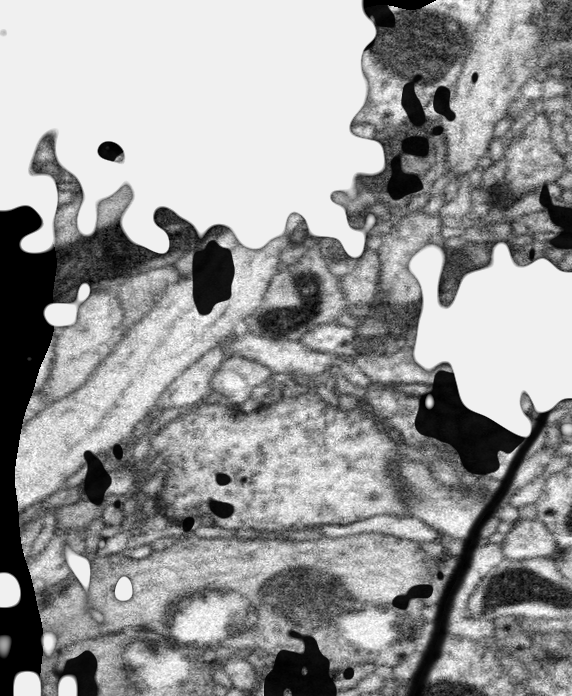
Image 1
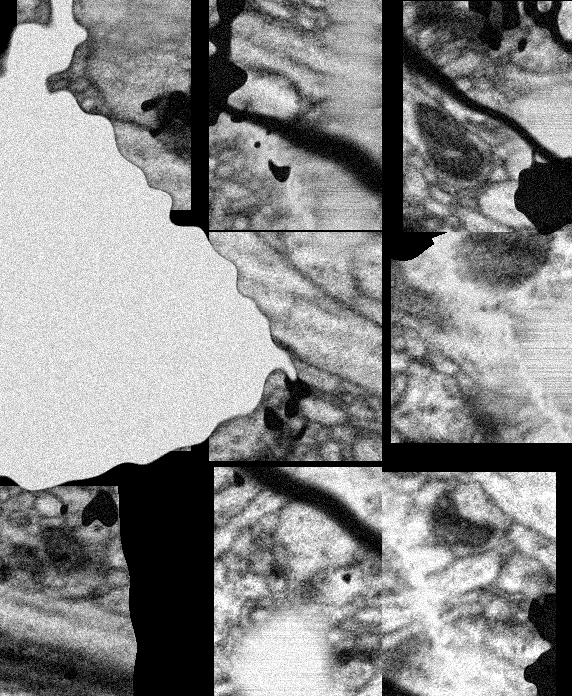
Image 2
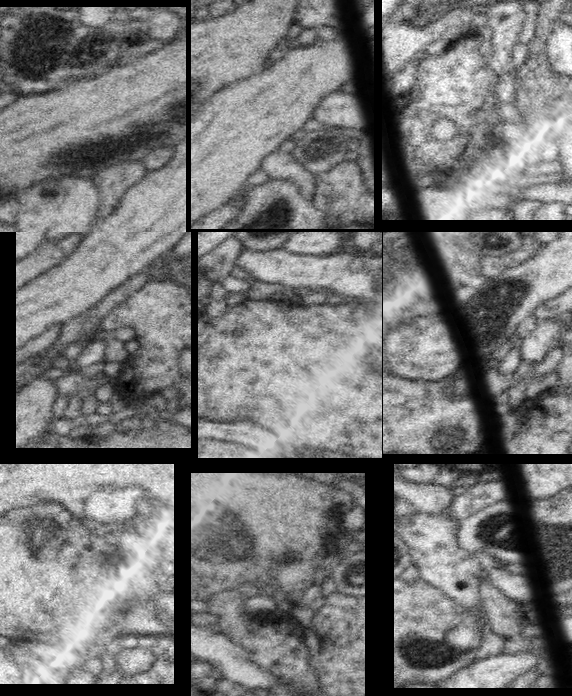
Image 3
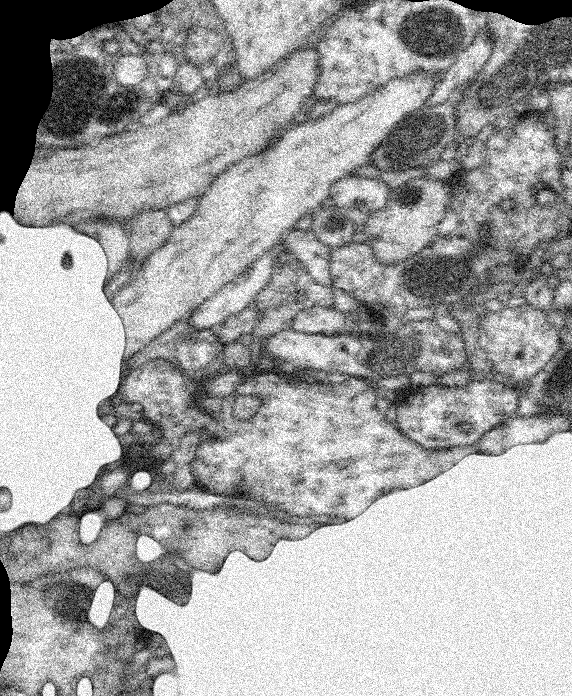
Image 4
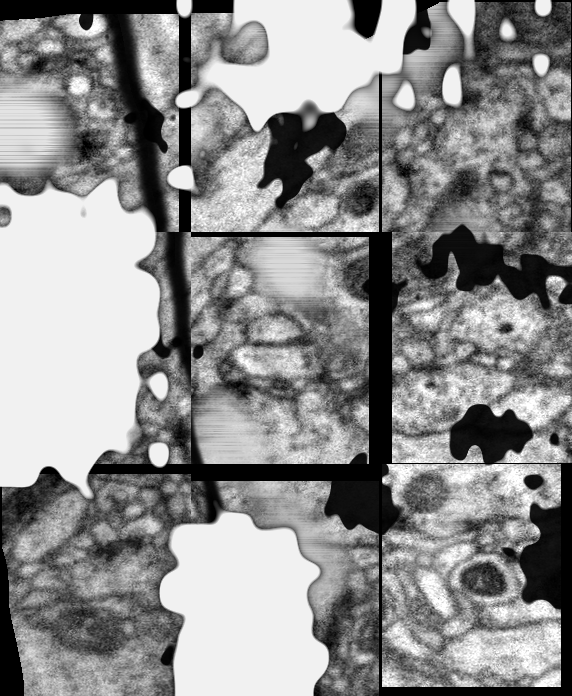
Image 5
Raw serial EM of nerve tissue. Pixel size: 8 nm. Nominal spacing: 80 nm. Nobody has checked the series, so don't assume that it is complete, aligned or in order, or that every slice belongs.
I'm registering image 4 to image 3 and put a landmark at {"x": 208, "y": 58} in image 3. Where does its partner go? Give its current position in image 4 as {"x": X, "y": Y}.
{"x": 223, "y": 133}

